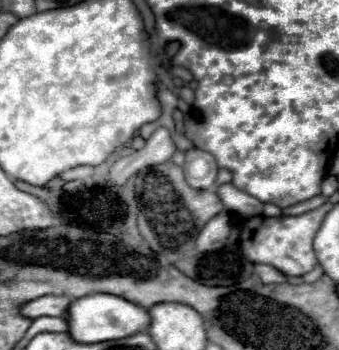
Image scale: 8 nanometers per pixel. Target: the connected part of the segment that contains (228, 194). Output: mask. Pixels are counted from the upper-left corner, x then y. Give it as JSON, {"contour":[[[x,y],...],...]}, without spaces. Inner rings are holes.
{"contour":[[[231,183],[215,187],[215,191],[221,197],[225,209],[239,219],[249,219],[249,217],[255,217],[255,215],[263,215],[263,203],[259,199],[253,199],[249,193],[239,191]]]}

